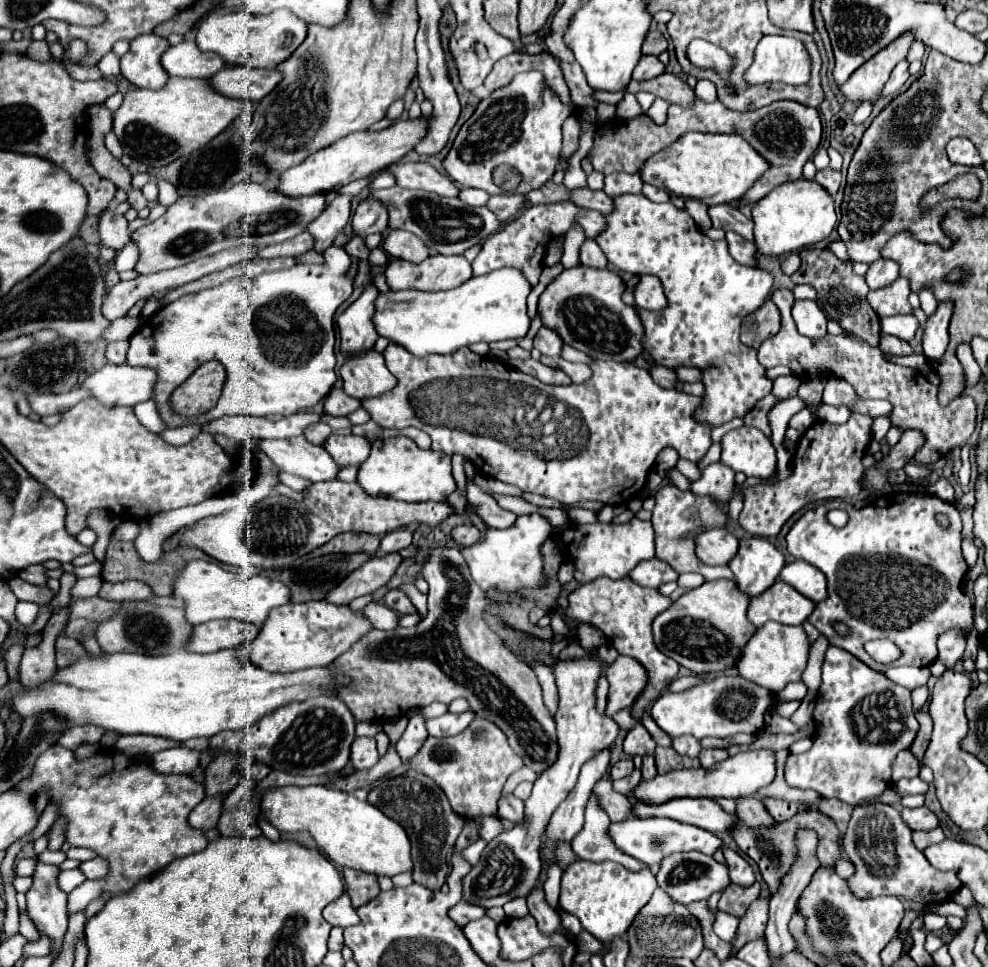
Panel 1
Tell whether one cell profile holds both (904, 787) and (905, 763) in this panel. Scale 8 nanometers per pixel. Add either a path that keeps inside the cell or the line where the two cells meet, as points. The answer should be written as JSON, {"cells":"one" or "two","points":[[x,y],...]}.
{"cells":"two","points":[[893,783],[900,781],[901,779],[914,779],[915,777],[919,776]]}

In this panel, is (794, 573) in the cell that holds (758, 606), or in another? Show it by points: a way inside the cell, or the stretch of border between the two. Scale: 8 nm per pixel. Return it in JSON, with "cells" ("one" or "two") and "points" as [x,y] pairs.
{"cells":"two","points":[[779,578],[815,604]]}

